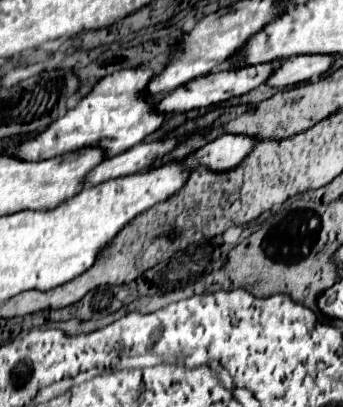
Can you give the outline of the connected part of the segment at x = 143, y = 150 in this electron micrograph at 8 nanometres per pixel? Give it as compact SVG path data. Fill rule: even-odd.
M168 138L162 142L140 142L140 144L132 146L130 150L126 150L124 154L102 160L100 166L96 166L96 170L92 168L92 172L88 172L88 176L84 178L84 184L94 186L100 182L118 178L118 176L144 172L146 168L152 166L152 162L160 162L160 158L168 150L172 150L172 146L176 142L178 142L176 138Z

